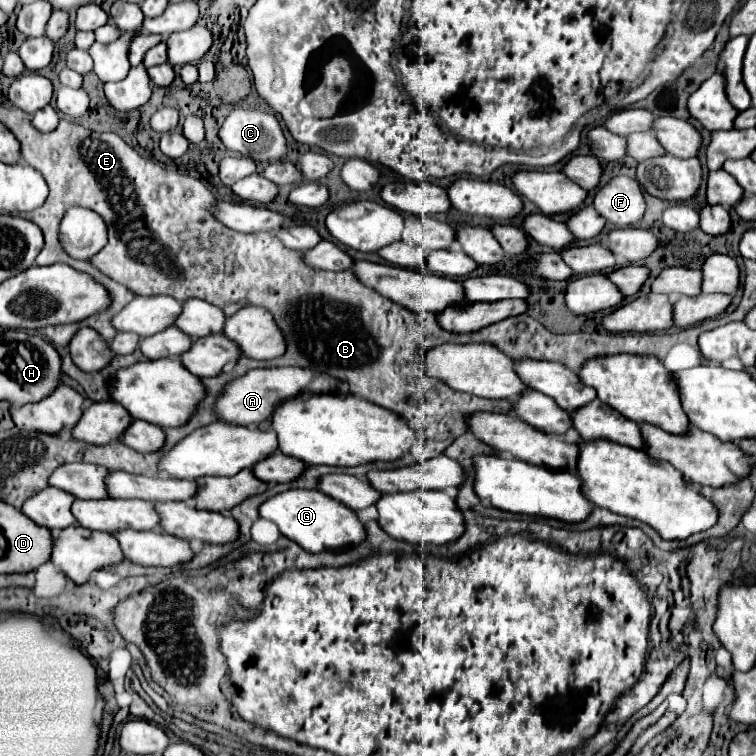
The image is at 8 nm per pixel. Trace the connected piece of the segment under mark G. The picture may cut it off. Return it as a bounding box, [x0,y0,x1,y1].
[260,490,366,554]

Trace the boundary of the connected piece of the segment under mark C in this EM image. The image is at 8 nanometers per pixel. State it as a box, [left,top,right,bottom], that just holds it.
[220,108,286,162]

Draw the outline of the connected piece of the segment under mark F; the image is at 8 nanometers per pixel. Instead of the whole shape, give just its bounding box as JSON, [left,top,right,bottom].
[594,176,646,228]

